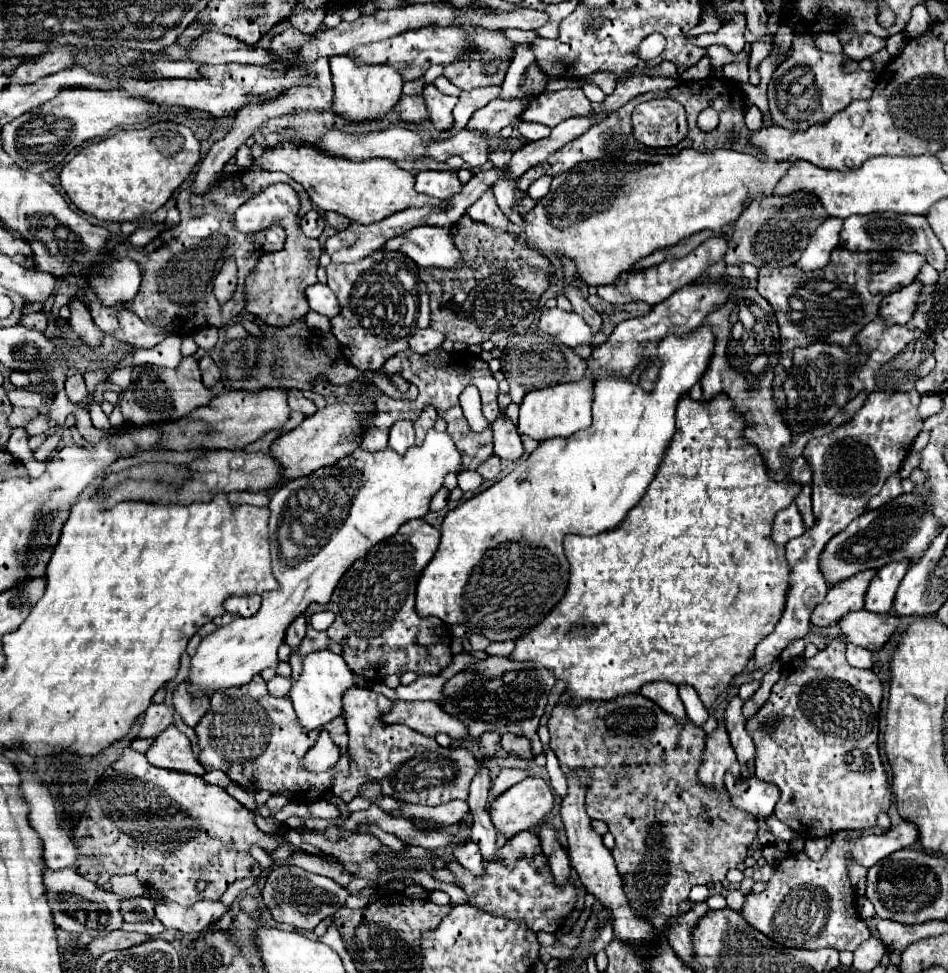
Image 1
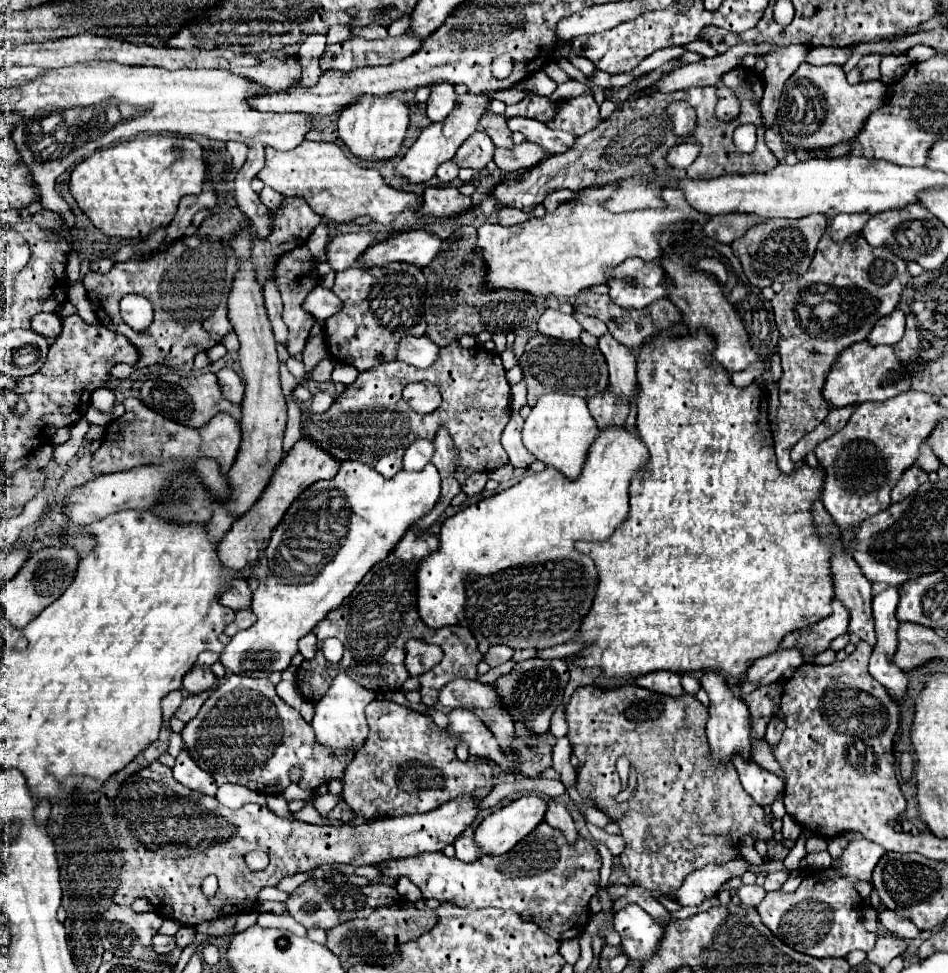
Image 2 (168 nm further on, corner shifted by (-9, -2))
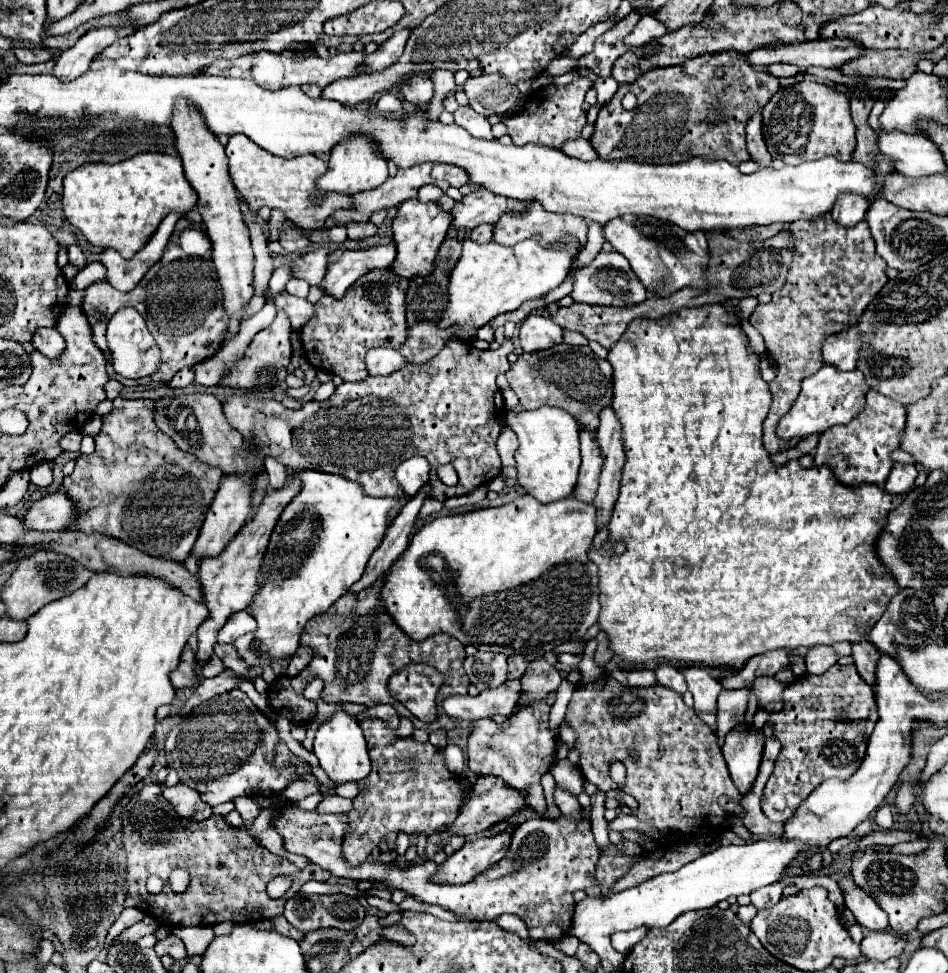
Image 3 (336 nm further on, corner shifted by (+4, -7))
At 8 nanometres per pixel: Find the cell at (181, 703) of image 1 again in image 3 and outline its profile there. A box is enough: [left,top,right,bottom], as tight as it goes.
[171,646,197,688]

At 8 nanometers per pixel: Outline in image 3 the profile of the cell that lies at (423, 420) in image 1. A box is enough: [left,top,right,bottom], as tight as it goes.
[349,486,431,594]

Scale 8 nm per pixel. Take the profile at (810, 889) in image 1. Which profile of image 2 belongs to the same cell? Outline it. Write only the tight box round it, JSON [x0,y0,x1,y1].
[756,837,886,957]

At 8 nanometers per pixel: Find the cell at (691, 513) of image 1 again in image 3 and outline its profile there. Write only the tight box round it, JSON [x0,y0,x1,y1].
[589,304,903,670]

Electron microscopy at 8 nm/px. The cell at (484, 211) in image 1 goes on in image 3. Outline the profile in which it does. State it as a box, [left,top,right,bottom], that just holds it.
[439,236,577,340]

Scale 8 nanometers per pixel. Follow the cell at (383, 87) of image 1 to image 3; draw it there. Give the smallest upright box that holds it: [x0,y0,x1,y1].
[313,136,387,204]

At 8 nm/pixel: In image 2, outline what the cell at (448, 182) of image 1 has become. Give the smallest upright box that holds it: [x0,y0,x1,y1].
[420,185,472,215]

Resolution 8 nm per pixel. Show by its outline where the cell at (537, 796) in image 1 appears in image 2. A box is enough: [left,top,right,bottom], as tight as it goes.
[474,793,548,855]

